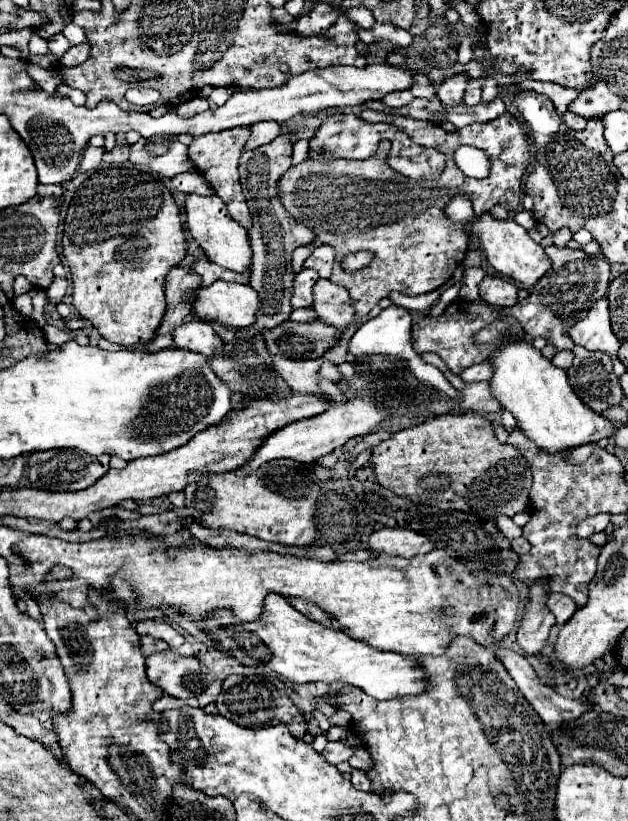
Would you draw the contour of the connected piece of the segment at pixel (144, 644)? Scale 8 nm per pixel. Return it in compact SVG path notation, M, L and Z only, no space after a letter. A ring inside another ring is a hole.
M140 637L140 649L142 649L142 653L148 657L148 655L152 655L152 653L156 653L156 651L164 651L164 649L170 649L164 641L160 641L160 639L154 639L154 637Z

